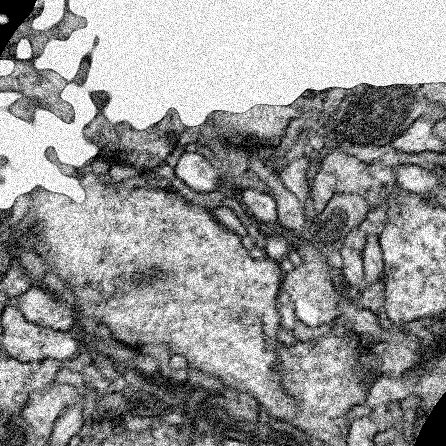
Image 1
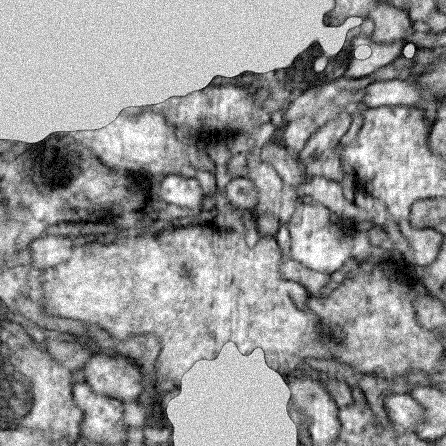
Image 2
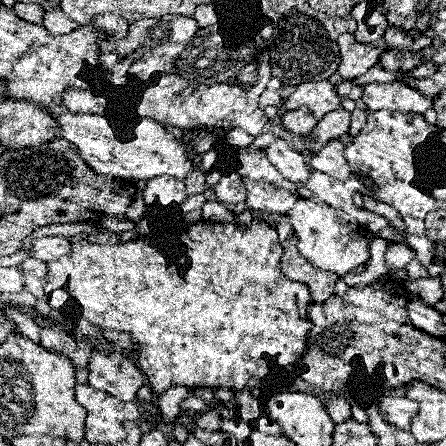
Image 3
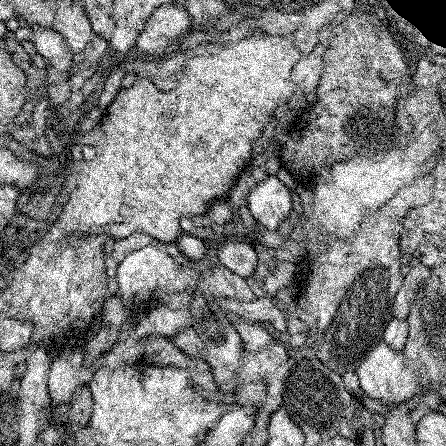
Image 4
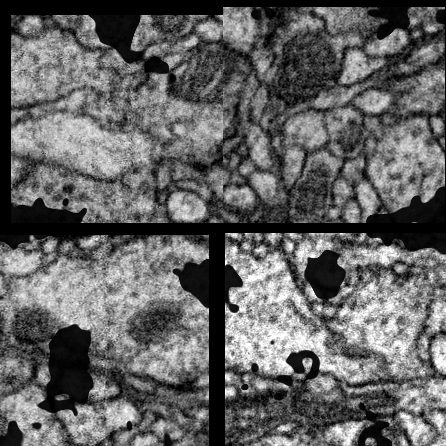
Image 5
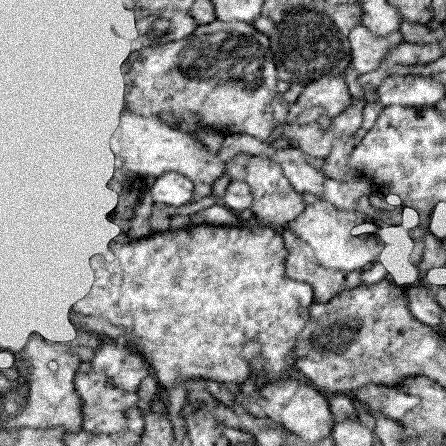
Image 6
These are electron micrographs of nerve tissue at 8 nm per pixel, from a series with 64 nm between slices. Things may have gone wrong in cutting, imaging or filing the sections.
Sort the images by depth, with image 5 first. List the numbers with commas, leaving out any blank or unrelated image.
5, 1, 4, 2, 3, 6

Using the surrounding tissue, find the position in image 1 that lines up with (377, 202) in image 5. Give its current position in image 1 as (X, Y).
(380, 272)

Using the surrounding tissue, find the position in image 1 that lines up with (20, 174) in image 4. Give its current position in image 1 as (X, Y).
(209, 438)

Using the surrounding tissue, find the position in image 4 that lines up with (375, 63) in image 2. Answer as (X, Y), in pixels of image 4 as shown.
(273, 439)

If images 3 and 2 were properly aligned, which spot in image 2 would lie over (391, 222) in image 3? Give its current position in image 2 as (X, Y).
(380, 213)

